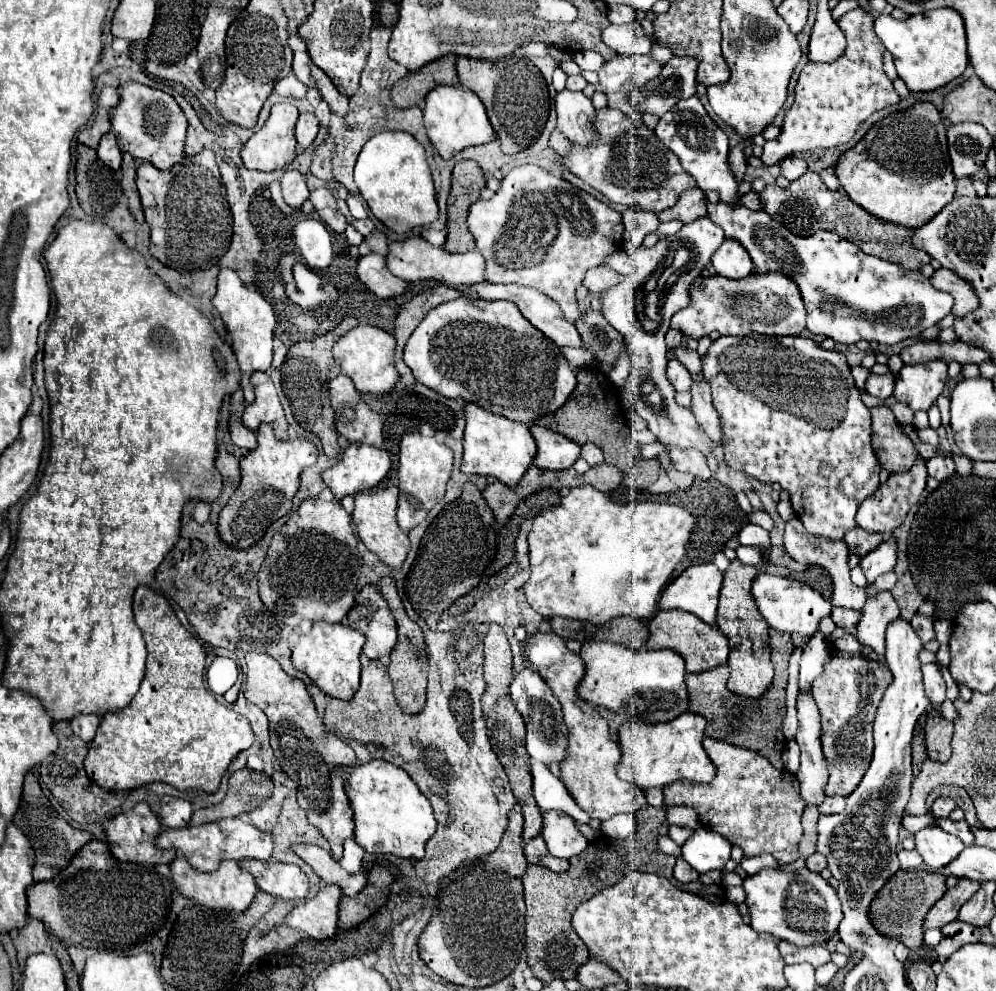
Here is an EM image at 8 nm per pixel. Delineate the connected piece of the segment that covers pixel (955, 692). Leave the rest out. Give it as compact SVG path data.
M947 667L941 669L941 675L943 675L945 683L947 683L947 699L949 699L949 701L955 701L955 699L959 697L959 687L957 687L957 683L955 683L953 677L949 675L949 669L947 669Z

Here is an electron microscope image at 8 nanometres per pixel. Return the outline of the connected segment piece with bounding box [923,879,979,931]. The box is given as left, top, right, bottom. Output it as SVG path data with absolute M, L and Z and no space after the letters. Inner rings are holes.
M959 879L957 887L949 889L949 891L931 907L931 911L927 913L927 917L925 917L925 921L923 921L925 931L927 931L927 929L933 929L933 927L941 929L943 925L955 921L957 915L959 915L961 905L973 897L973 893L977 891L977 887L979 887L977 881Z

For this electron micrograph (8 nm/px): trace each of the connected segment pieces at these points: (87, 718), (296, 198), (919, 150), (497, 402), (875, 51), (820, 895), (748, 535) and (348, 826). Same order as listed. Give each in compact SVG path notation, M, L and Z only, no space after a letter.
M79 715L69 725L71 725L71 729L73 729L73 733L77 737L81 737L83 741L89 743L89 741L93 741L95 731L99 727L99 717L95 717L95 715Z
M287 169L283 173L281 187L283 187L285 203L293 209L299 209L303 205L303 201L309 199L309 189L305 185L305 177L295 169Z
M933 107L933 113L923 113L923 119L911 119L909 113L893 113L871 127L871 131L837 161L837 179L853 203L865 207L879 219L889 219L903 227L915 229L933 219L955 195L955 177L949 167L945 127L941 113Z
M461 297L431 309L409 337L403 359L421 385L441 393L443 397L461 397L491 413L521 423L531 423L537 417L557 411L575 389L573 369L561 355L559 347L541 335L541 331L537 331L527 319L523 319L517 307L509 301Z
M861 7L845 13L839 21L847 37L845 53L829 65L807 63L799 75L795 87L795 103L785 115L781 135L773 141L765 141L761 161L765 167L779 163L781 159L811 151L817 147L837 147L847 143L859 129L879 109L899 103L899 95L893 89L893 83L883 71L883 53L885 45L873 31L875 17Z
M807 867L793 873L785 873L781 869L763 869L761 873L747 877L743 889L747 893L751 927L757 933L769 933L797 947L827 943L843 919L835 889L819 873L813 873Z
M747 523L739 535L737 535L739 543L741 545L751 545L751 547L761 547L765 555L769 555L769 549L771 549L771 543L769 543L769 531L765 531L763 527L759 525L751 525Z
M249 651L245 655L247 677L245 677L245 699L257 705L269 717L271 747L289 779L297 783L297 803L307 813L311 825L329 841L333 859L341 859L343 843L353 837L353 809L345 795L343 779L339 775L341 765L355 765L355 751L339 737L329 733L317 715L305 685L299 679L289 677L281 665L261 653Z

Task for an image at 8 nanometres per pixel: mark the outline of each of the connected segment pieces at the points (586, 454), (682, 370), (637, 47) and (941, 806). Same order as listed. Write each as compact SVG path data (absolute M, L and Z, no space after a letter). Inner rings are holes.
M587 443L587 445L583 445L583 451L581 451L581 457L593 467L593 465L599 465L601 461L603 461L603 453L601 453L601 449L597 447L597 445L593 445L593 443Z
M671 357L669 367L667 367L667 377L669 377L671 385L675 387L675 391L691 391L691 385L693 385L691 373L679 359Z
M639 21L627 25L609 25L603 31L603 41L617 53L647 55L653 47L653 39L643 31Z
M939 797L939 799L935 799L933 805L931 805L931 813L933 813L935 817L949 817L949 813L951 813L955 807L957 807L957 805L955 805L953 799Z

